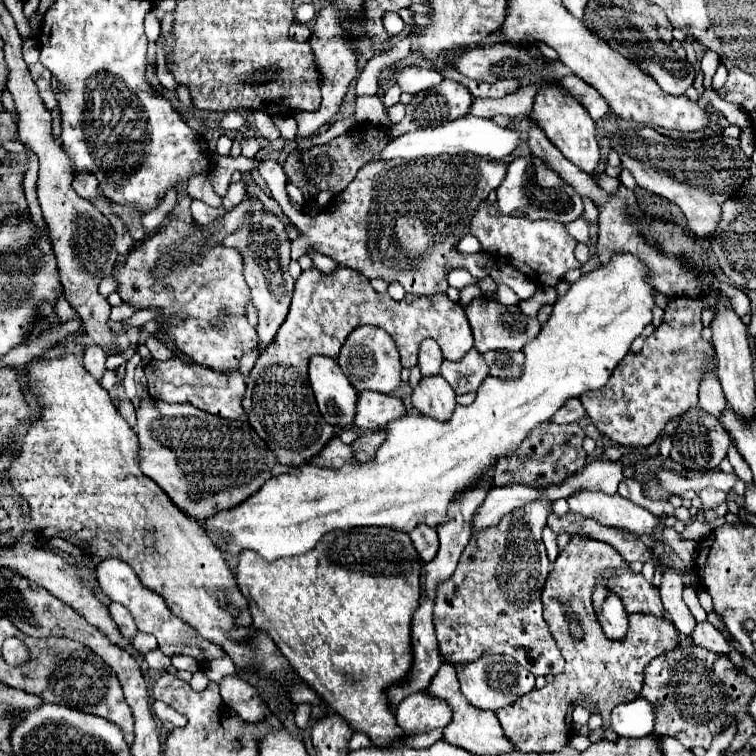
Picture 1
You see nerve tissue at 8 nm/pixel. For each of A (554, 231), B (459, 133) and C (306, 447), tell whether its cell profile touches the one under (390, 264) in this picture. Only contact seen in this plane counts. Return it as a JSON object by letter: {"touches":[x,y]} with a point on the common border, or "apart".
{"A":{"touches":[473,215]},"B":{"touches":[441,154]},"C":{"touches":[356,271]}}

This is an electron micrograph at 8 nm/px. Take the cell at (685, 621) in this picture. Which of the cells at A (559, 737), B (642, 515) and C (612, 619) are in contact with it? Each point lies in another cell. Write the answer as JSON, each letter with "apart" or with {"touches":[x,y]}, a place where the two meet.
{"A":{"touches":[666,615]},"B":"apart","C":"apart"}

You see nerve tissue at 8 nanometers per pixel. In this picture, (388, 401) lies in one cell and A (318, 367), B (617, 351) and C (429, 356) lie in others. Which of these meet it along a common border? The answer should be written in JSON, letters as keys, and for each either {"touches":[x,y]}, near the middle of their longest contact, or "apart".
{"A":{"touches":[355,408]},"B":{"touches":[393,420]},"C":"apart"}

